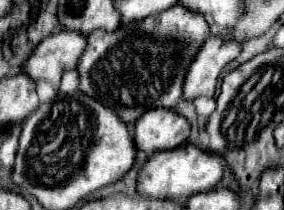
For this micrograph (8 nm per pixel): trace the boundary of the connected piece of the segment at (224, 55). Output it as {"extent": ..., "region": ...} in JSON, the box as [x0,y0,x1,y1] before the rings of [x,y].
{"extent":[184,36,242,100],"region":[[[218,36],[206,38],[202,50],[198,52],[198,58],[194,58],[194,64],[186,74],[184,98],[194,100],[202,94],[212,96],[222,68],[228,62],[232,62],[240,52],[242,52],[242,42],[236,42],[234,38],[230,40],[220,40]]]}

